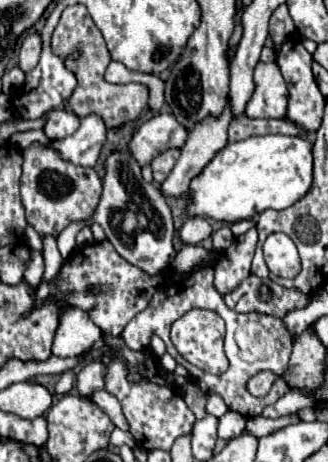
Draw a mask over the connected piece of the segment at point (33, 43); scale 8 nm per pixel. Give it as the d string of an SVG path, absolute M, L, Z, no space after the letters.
M31 32L25 36L23 44L21 44L21 52L19 52L19 68L23 72L29 72L37 66L39 62L39 54L41 54L41 36L37 32Z

